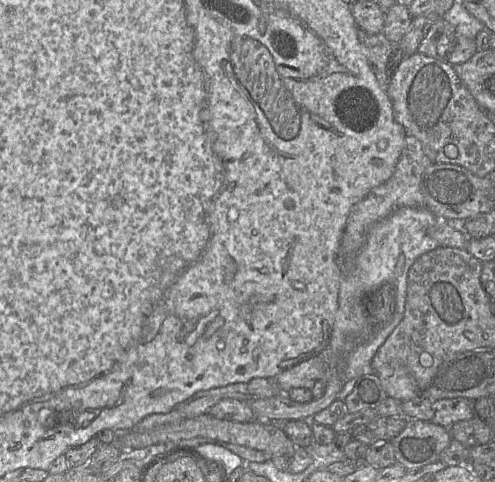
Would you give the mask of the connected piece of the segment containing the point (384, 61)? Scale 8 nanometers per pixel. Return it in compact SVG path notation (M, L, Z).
M358 28L358 40L364 50L372 72L377 78L379 85L386 91L390 79L388 73L388 57L392 43L380 32L368 34Z

